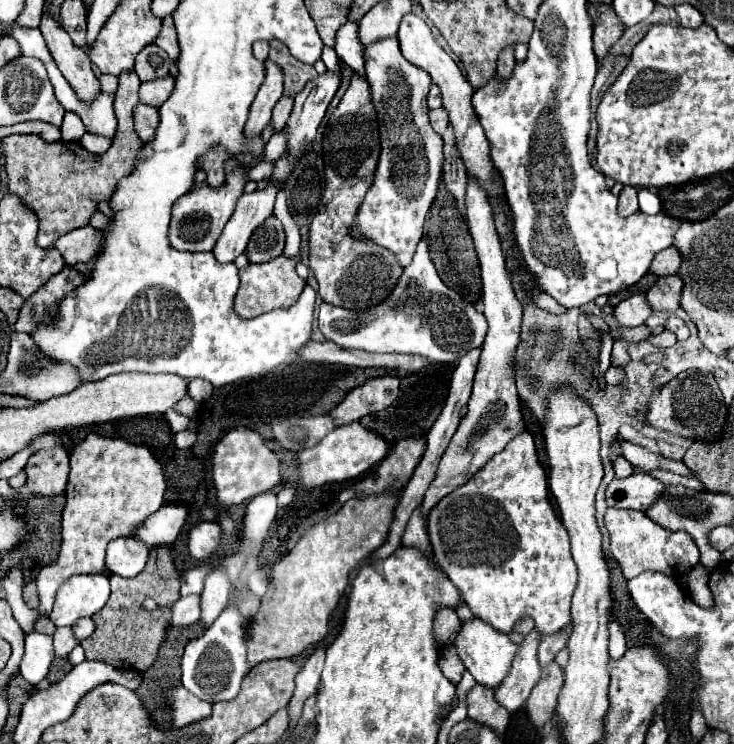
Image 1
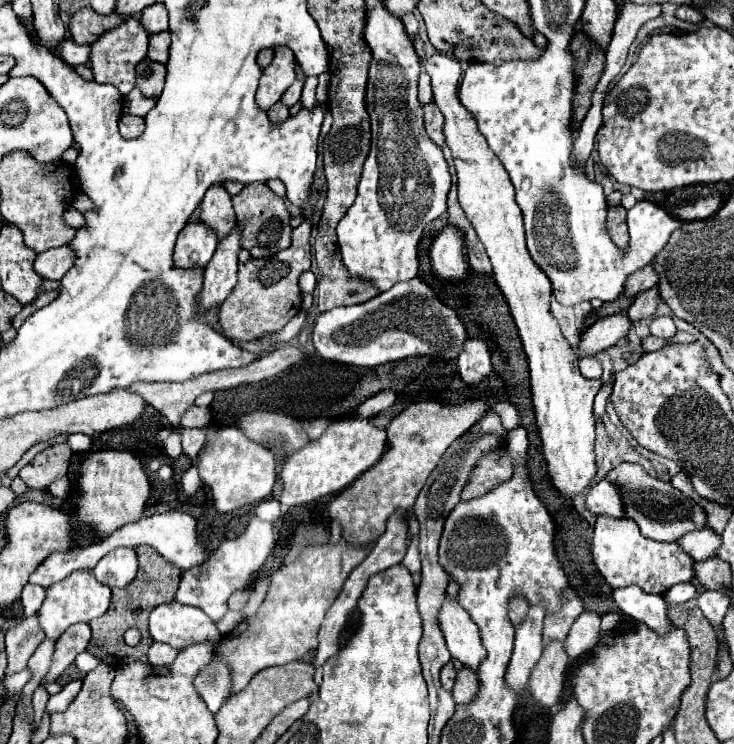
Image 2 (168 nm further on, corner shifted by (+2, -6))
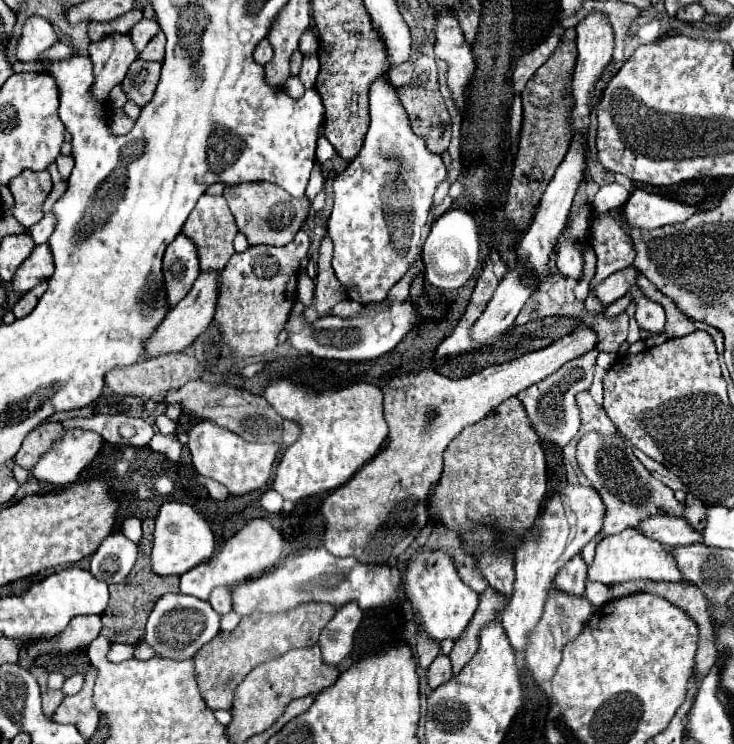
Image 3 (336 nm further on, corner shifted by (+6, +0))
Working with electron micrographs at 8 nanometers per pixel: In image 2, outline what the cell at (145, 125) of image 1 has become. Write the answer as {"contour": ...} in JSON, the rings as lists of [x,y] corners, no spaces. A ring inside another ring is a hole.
{"contour":[[[132,114],[120,116],[120,134],[124,138],[138,138],[142,132],[144,132],[144,118],[138,118]]]}

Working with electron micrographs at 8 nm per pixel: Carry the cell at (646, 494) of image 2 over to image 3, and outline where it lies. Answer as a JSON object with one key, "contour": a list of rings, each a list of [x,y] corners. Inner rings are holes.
{"contour":[[[588,432],[582,436],[582,440],[578,442],[576,448],[576,458],[580,464],[580,470],[584,472],[584,476],[592,482],[592,486],[596,488],[596,492],[602,496],[604,504],[606,504],[606,518],[604,518],[604,526],[600,530],[600,534],[588,542],[582,550],[582,558],[584,562],[590,566],[594,560],[594,546],[600,538],[604,538],[606,534],[616,534],[624,528],[636,528],[640,522],[644,522],[646,518],[654,516],[654,514],[672,514],[672,516],[684,516],[684,502],[678,502],[674,492],[664,486],[660,480],[656,480],[644,466],[642,462],[632,454],[630,448],[626,448],[622,444],[622,440],[612,434],[612,436],[602,436],[596,432]]]}

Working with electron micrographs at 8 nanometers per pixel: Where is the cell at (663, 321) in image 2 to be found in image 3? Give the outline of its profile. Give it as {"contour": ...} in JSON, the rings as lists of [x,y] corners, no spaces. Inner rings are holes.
{"contour":[[[638,288],[630,290],[634,294],[634,302],[636,302],[636,322],[640,328],[650,330],[650,332],[660,332],[664,328],[664,308],[658,302],[648,300]]]}

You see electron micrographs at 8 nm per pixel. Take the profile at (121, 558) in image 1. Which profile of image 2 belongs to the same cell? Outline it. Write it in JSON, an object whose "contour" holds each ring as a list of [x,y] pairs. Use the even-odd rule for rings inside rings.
{"contour":[[[116,548],[108,552],[92,570],[96,580],[110,588],[124,588],[128,586],[138,572],[138,558],[136,550],[132,548]]]}

